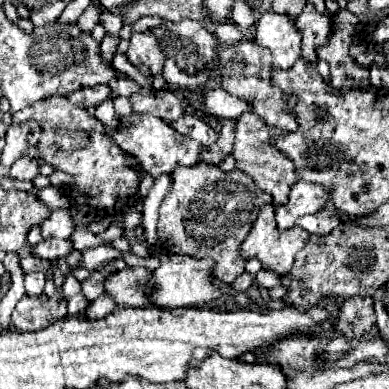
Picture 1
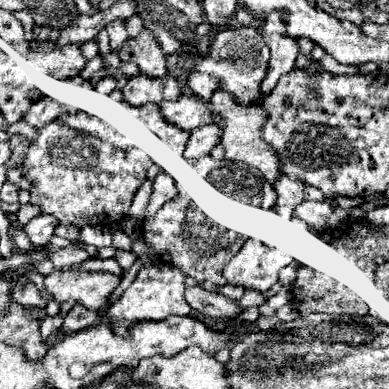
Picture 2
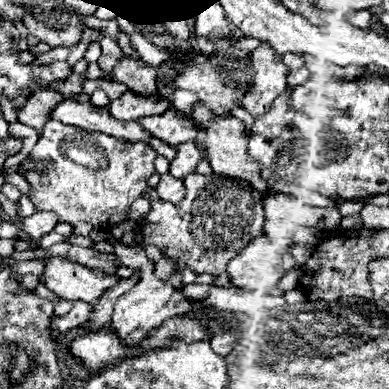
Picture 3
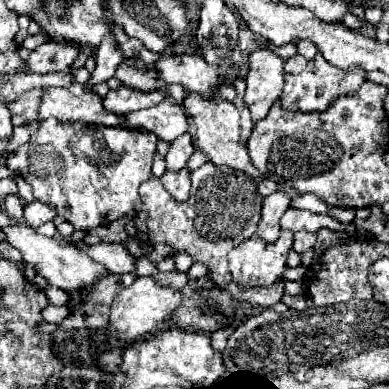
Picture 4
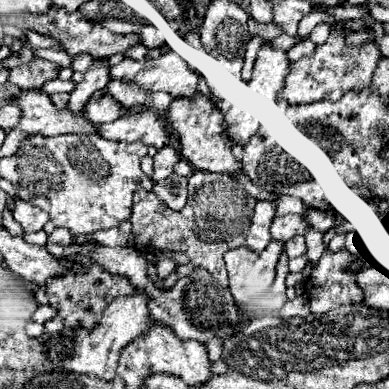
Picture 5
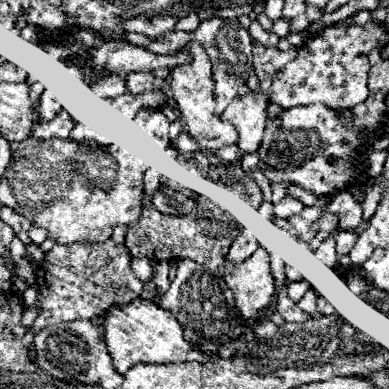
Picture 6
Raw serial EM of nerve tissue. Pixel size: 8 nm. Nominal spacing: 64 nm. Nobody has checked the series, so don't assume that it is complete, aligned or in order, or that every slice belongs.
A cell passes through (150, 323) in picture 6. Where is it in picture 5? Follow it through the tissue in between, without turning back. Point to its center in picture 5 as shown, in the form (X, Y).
(158, 352)

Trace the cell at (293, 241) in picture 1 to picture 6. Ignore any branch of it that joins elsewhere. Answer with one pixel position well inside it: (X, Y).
(253, 284)

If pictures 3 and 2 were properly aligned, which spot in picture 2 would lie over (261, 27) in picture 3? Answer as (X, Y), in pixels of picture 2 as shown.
(270, 8)

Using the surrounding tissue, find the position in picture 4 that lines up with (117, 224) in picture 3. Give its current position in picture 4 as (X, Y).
(118, 217)

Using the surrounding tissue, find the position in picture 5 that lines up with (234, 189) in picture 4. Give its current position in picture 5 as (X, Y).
(228, 196)

